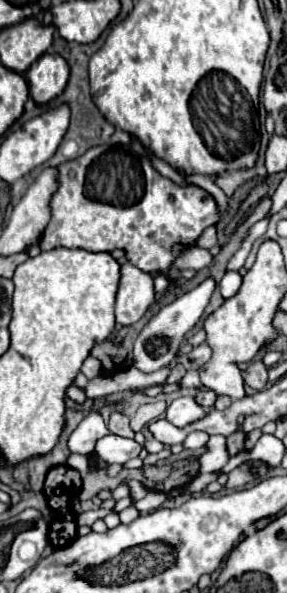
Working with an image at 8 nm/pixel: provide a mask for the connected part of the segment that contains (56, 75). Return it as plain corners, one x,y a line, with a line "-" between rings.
43,54
25,72
25,78
33,102
47,104
65,90
69,80
69,66
59,54

